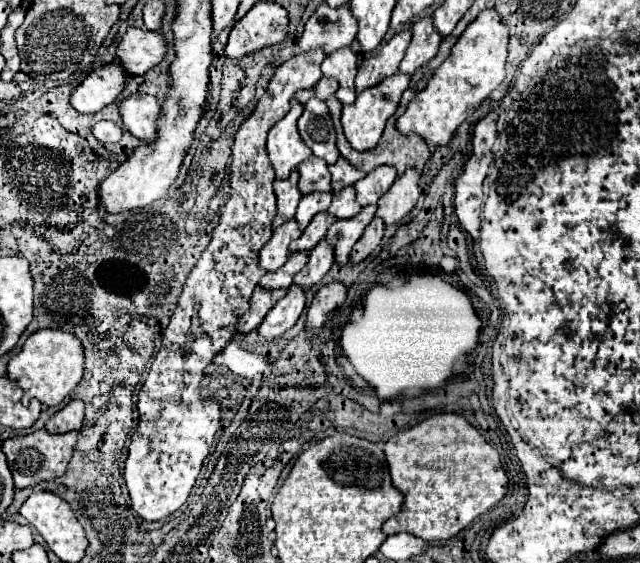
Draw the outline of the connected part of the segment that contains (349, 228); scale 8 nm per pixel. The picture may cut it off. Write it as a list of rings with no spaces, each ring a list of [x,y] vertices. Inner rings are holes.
[[[366,206],[366,208],[362,208],[362,212],[358,216],[348,218],[348,220],[336,220],[330,226],[330,230],[326,234],[326,242],[330,242],[338,266],[348,264],[350,250],[354,248],[354,244],[358,242],[358,238],[364,232],[364,228],[374,218],[374,212],[376,212],[376,206]]]

